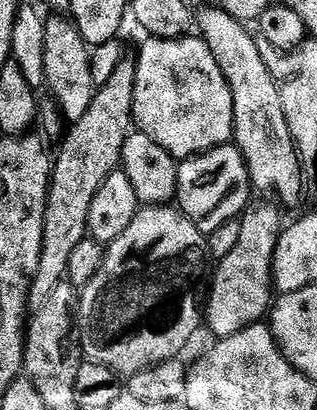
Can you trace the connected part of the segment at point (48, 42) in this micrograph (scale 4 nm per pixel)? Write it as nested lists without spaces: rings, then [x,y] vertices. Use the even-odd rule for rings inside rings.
[[[52,16],[46,20],[44,34],[44,68],[43,83],[49,88],[61,117],[69,123],[76,121],[88,110],[96,91],[91,78],[90,50],[75,27],[67,17]]]

